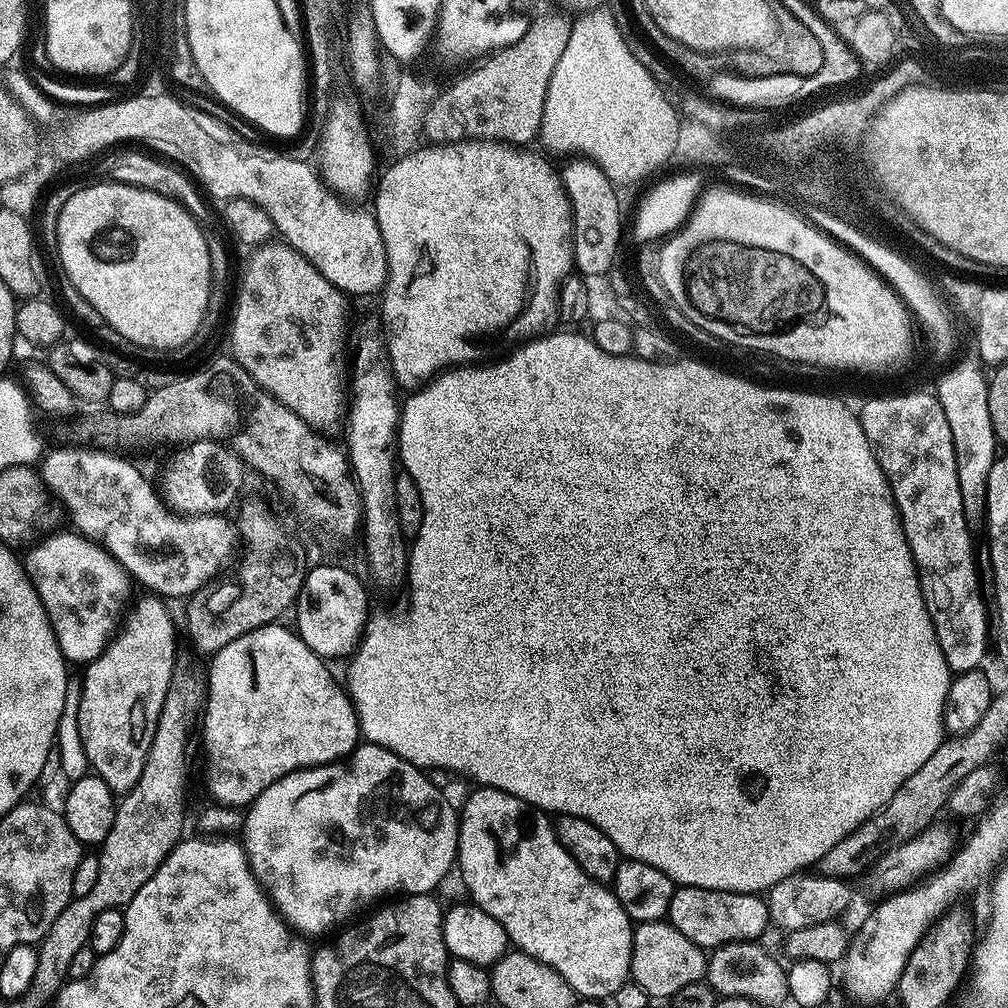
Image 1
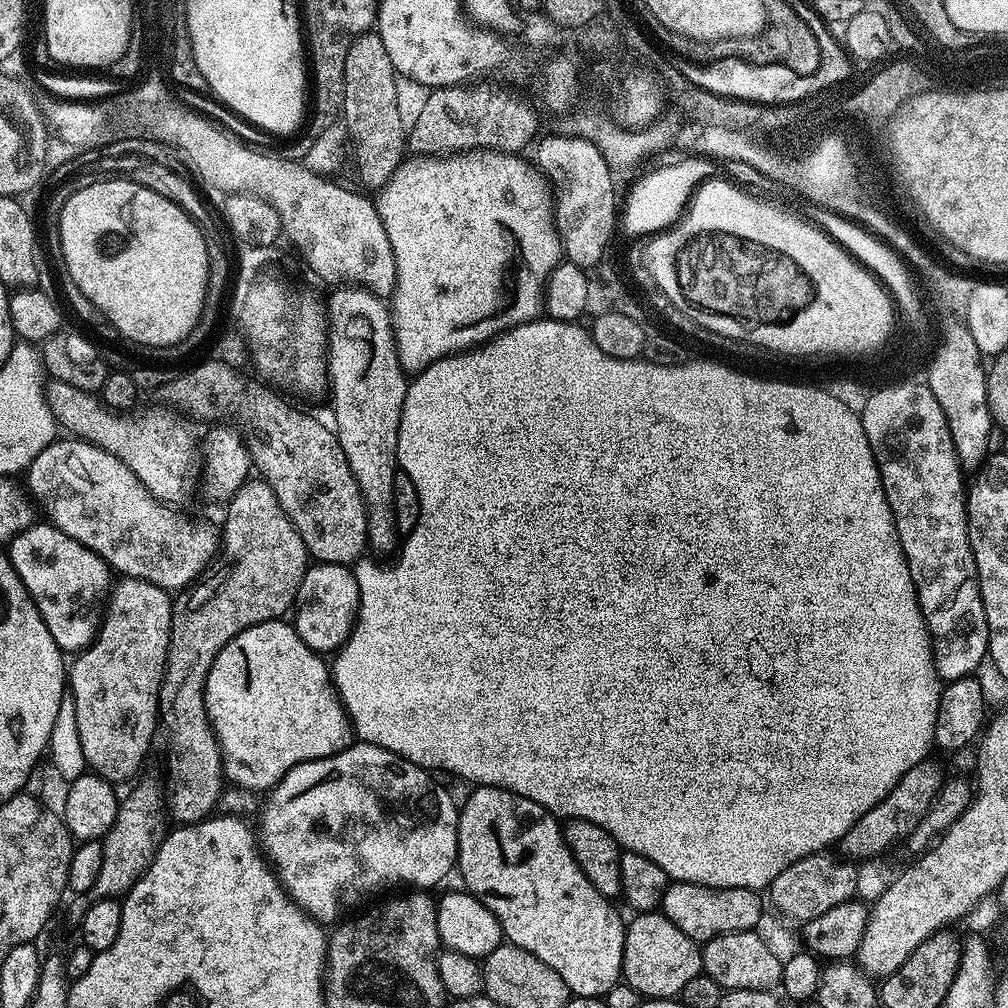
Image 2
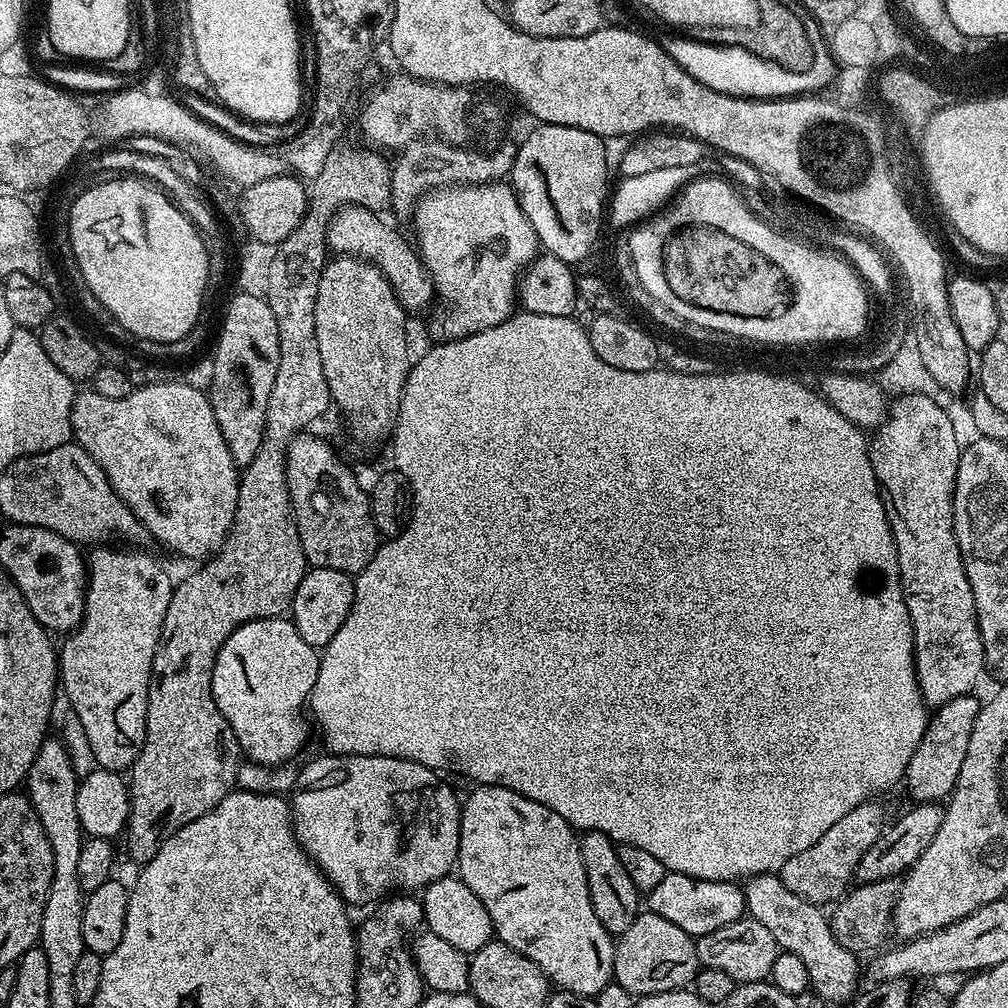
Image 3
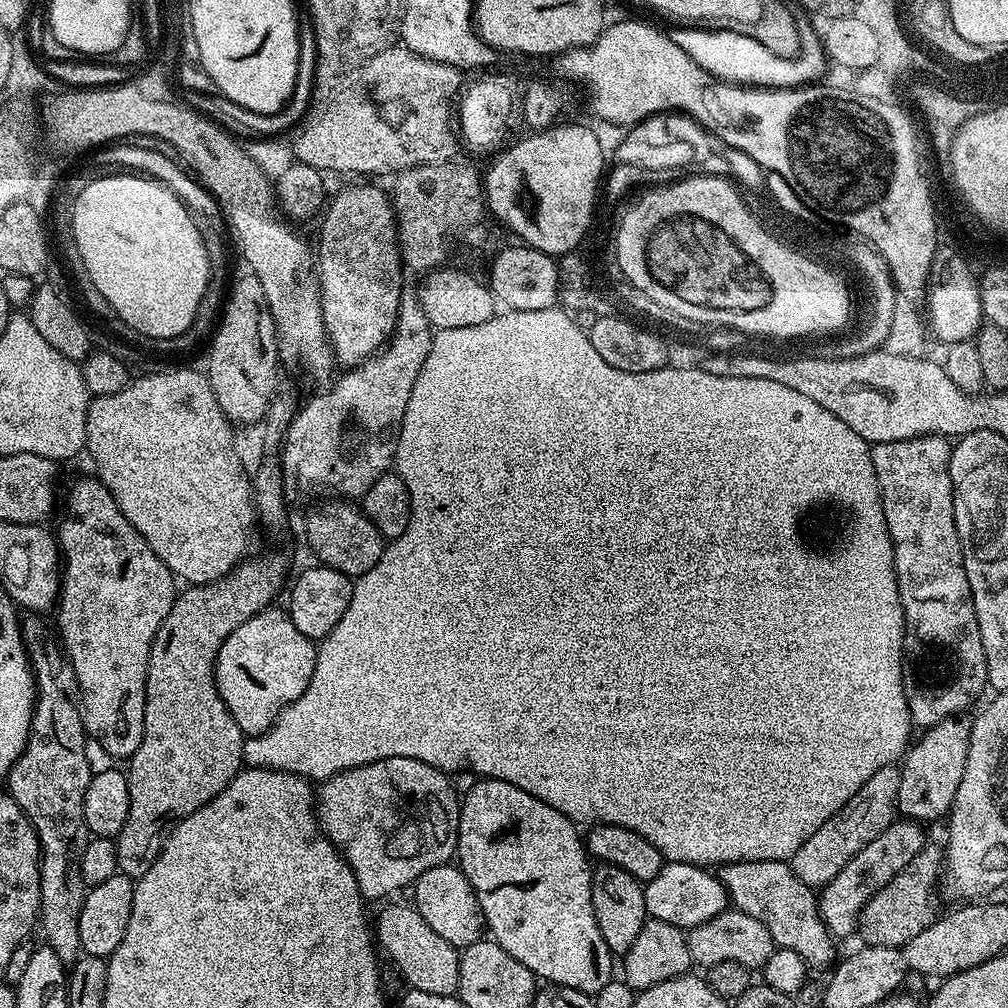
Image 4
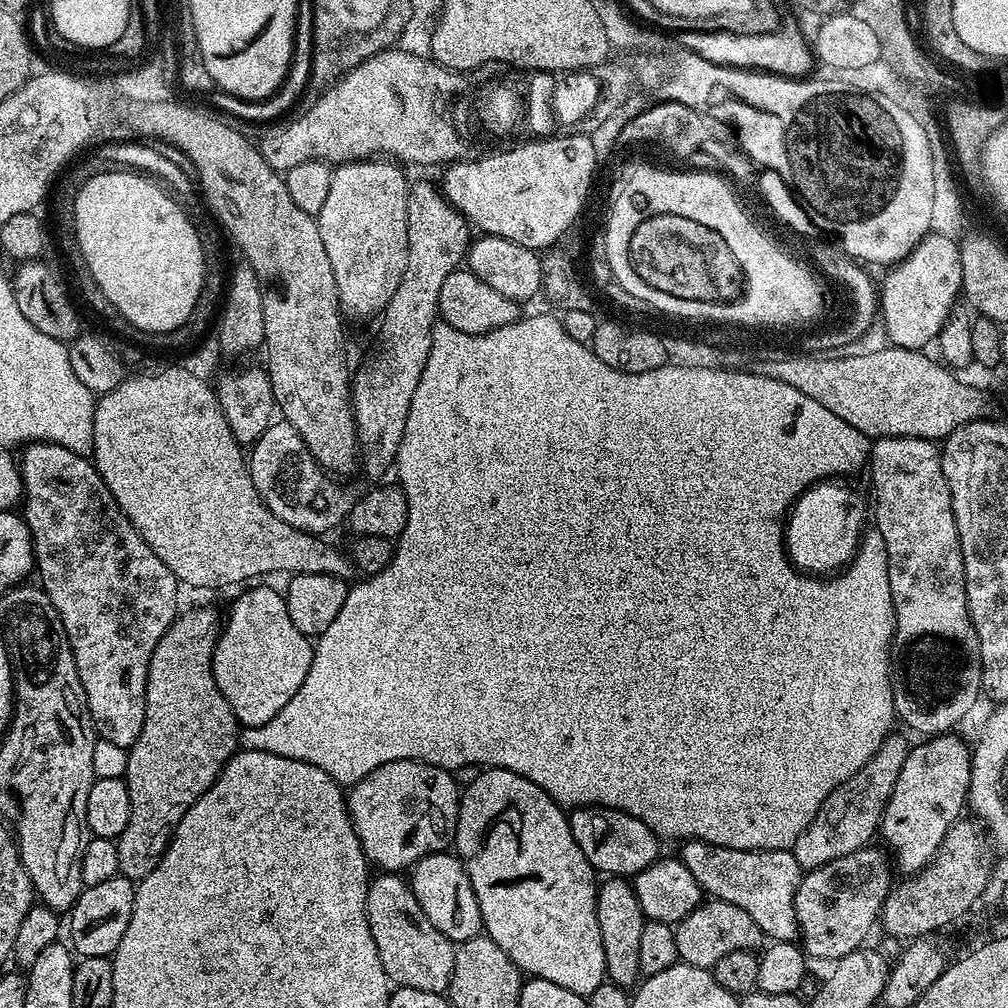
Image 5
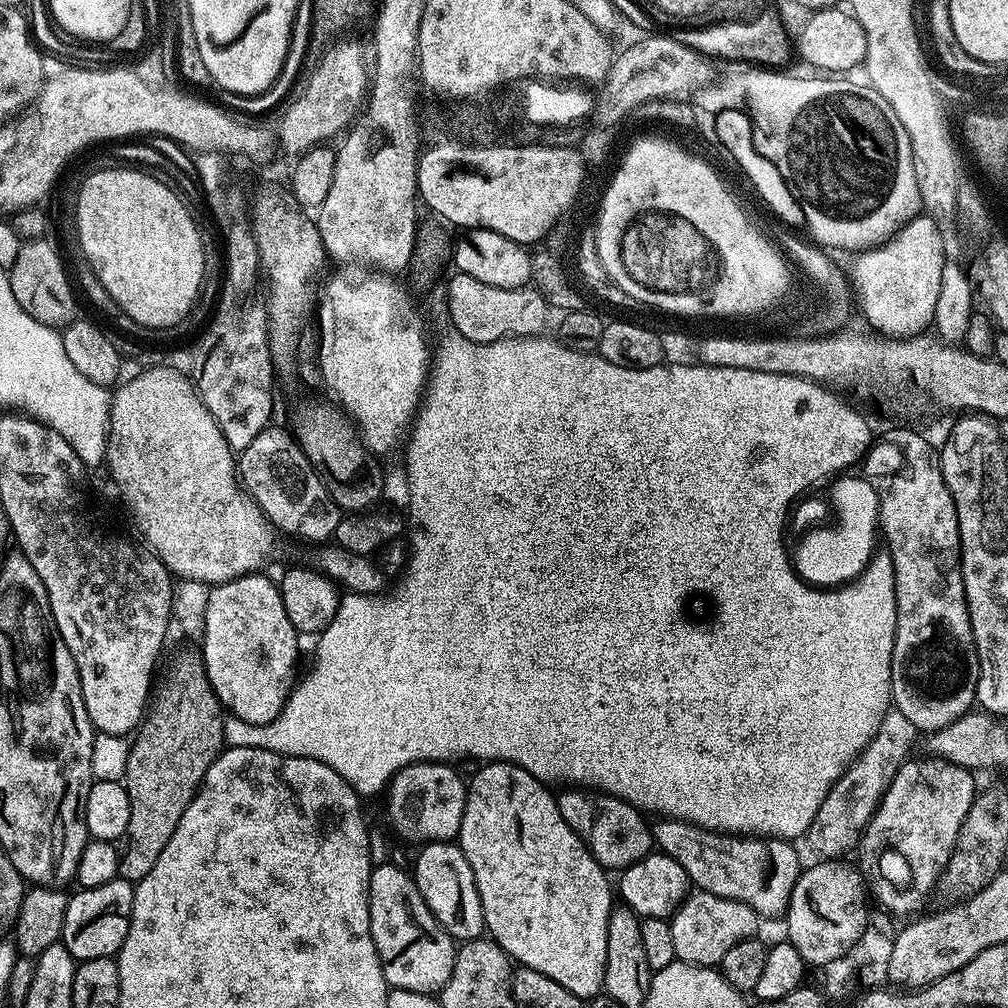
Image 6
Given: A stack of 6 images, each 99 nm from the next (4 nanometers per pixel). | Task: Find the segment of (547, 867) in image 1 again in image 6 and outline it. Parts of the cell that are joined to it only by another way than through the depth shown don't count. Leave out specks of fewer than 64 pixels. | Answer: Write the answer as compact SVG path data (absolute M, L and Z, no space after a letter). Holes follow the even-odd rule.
M488 762L473 774L472 780L467 781L466 791L468 797L464 803L464 813L462 814L462 826L458 843L462 854L466 854L466 862L470 862L470 870L474 870L474 882L478 886L478 898L482 902L482 914L484 915L484 927L487 935L500 945L500 949L507 952L509 957L517 965L538 970L538 974L546 974L546 978L554 978L558 986L566 986L570 994L578 994L584 1001L589 1001L594 996L601 995L604 986L604 971L606 970L606 930L608 929L608 919L614 907L614 888L608 885L609 873L592 856L584 839L570 826L566 826L566 818L556 805L556 796L551 792L549 785L543 780L534 778L526 770L522 770L516 764L506 764L503 762Z

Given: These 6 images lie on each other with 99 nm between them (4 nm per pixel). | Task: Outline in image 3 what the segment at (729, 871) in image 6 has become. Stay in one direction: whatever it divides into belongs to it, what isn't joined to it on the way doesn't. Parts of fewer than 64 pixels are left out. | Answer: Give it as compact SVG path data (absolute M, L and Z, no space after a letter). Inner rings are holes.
M765 874L753 876L743 885L744 907L753 920L762 922L770 935L776 939L777 949L798 954L806 966L806 974L811 991L817 992L832 1004L843 1005L857 995L856 979L860 976L857 953L846 950L838 938L834 938L832 925L825 909L819 904L811 904L806 898L786 890L779 875Z

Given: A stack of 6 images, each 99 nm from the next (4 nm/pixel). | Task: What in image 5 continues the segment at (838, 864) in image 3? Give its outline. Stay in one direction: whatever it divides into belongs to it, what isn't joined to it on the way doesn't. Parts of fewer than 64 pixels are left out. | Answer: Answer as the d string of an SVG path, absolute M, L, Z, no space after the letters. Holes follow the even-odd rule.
M890 734L874 758L870 758L870 762L866 762L866 766L862 766L862 770L858 770L858 774L850 777L842 787L834 790L834 794L816 811L811 826L796 839L790 851L795 854L801 869L821 868L831 860L873 843L872 835L877 835L890 794L894 794L894 782L898 782L898 774L902 774L902 765L908 757L910 741L896 735Z

